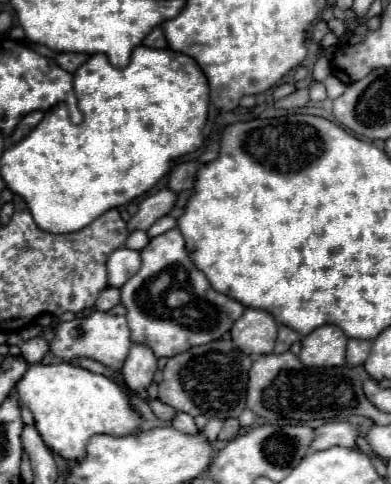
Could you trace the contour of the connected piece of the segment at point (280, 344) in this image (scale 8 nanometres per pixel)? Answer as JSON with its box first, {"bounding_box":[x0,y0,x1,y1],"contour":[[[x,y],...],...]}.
{"bounding_box":[275,326,301,352],"contour":[[[279,326],[279,336],[277,336],[277,344],[275,344],[275,352],[287,352],[289,348],[291,348],[291,344],[295,342],[295,340],[299,340],[301,336],[295,332],[295,330],[291,330],[291,328],[287,328],[287,326]]]}

